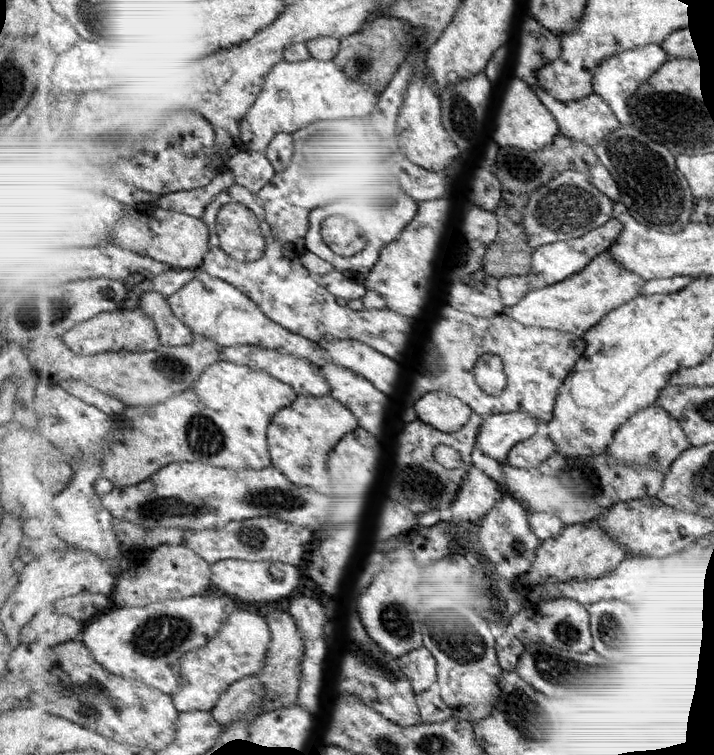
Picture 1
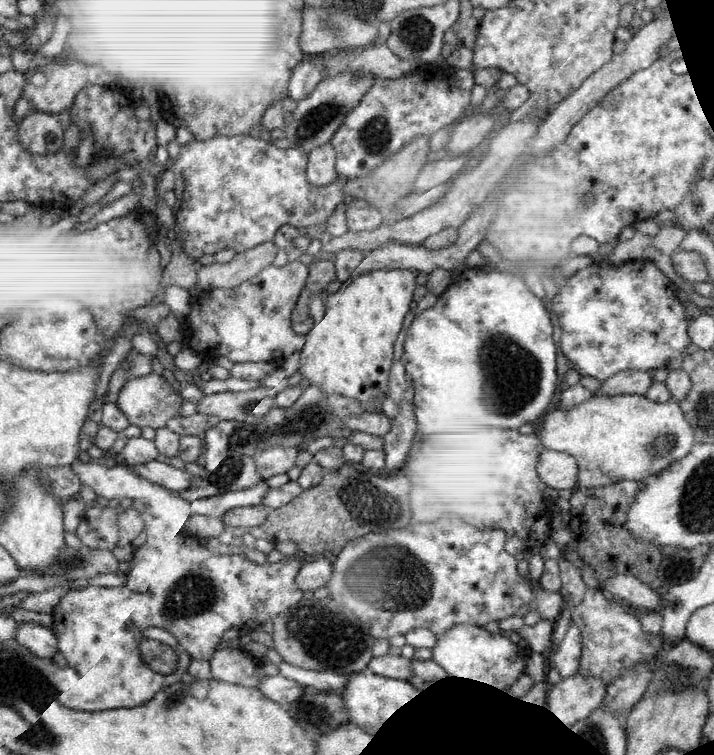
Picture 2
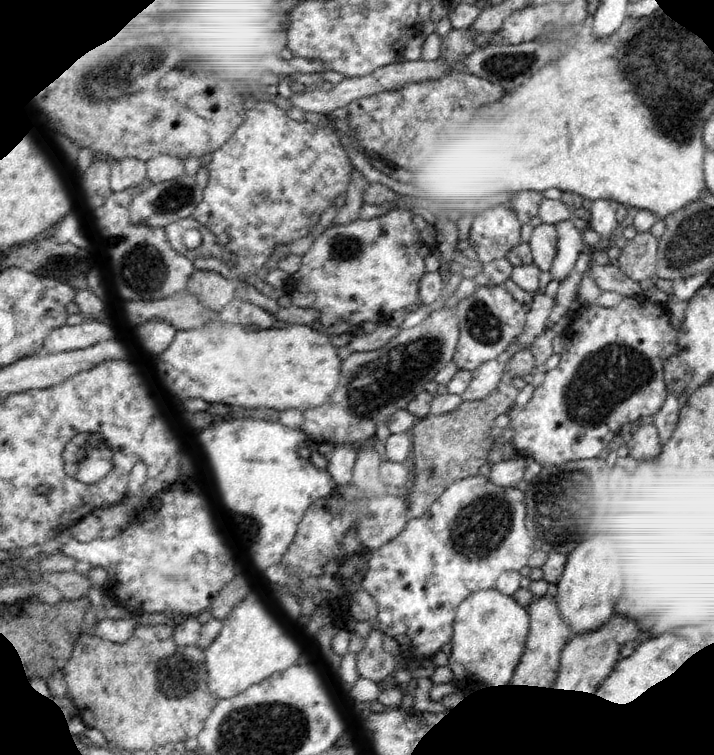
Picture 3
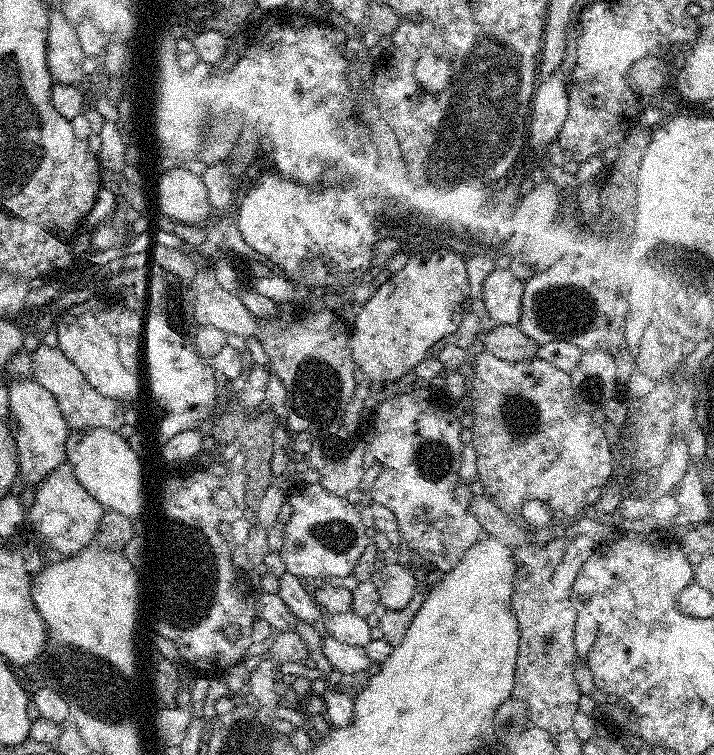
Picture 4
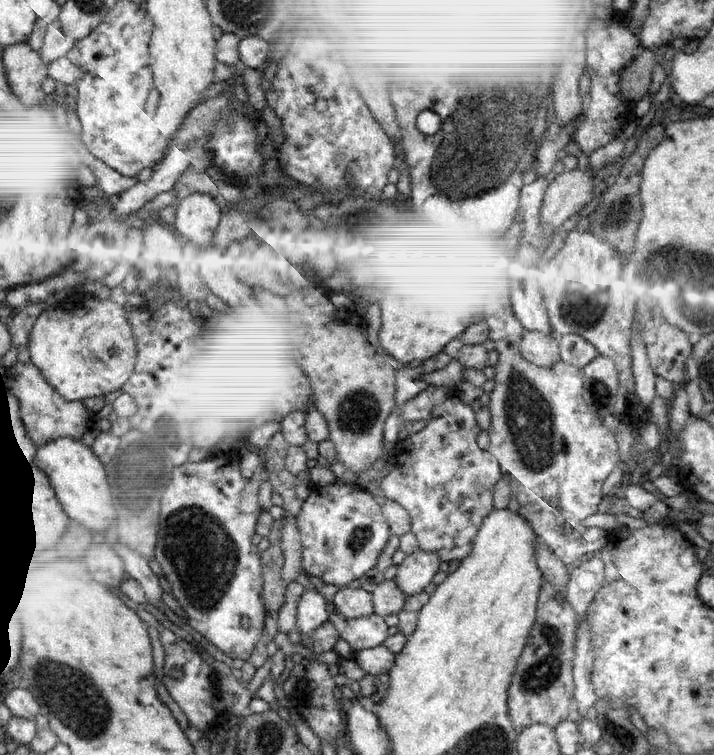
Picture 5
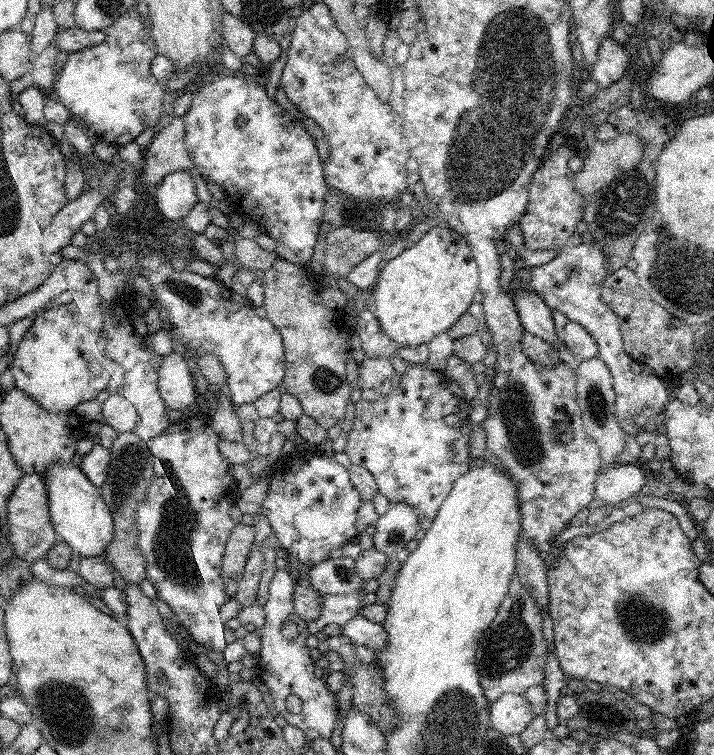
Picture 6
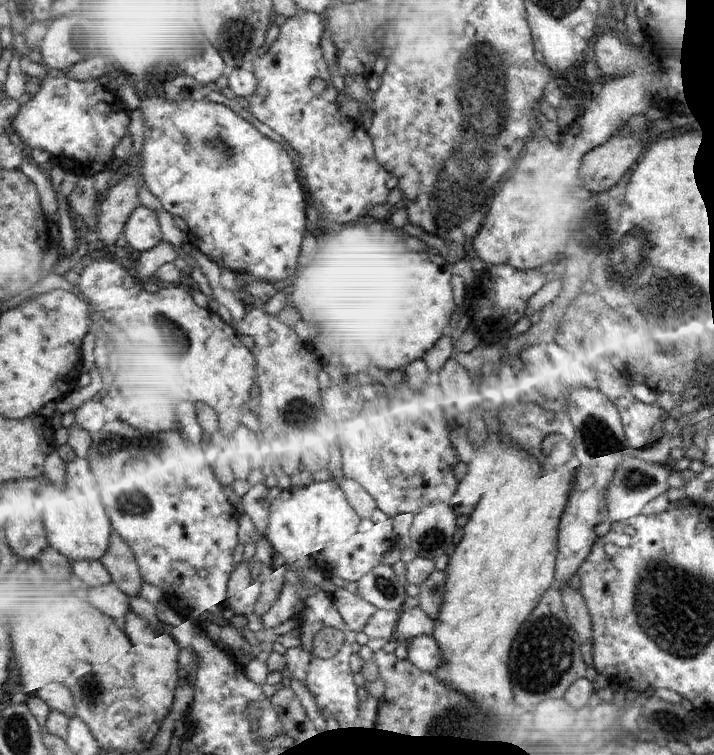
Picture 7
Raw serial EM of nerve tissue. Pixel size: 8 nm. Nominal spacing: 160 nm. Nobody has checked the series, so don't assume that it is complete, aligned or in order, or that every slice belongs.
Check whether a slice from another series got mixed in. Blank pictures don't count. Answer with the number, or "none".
1

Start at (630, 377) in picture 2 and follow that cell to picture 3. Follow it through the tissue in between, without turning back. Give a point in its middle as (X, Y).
(221, 606)

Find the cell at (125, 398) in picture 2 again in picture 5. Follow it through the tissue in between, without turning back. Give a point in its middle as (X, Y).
(418, 571)

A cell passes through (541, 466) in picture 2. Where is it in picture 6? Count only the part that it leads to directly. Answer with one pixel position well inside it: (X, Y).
(177, 196)

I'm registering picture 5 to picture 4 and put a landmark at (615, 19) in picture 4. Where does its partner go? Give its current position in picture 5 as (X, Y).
(626, 22)

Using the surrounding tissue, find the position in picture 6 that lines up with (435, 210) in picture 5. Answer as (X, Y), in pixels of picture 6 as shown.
(450, 204)

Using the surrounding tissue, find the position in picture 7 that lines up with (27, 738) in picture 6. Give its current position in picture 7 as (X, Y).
(54, 719)

